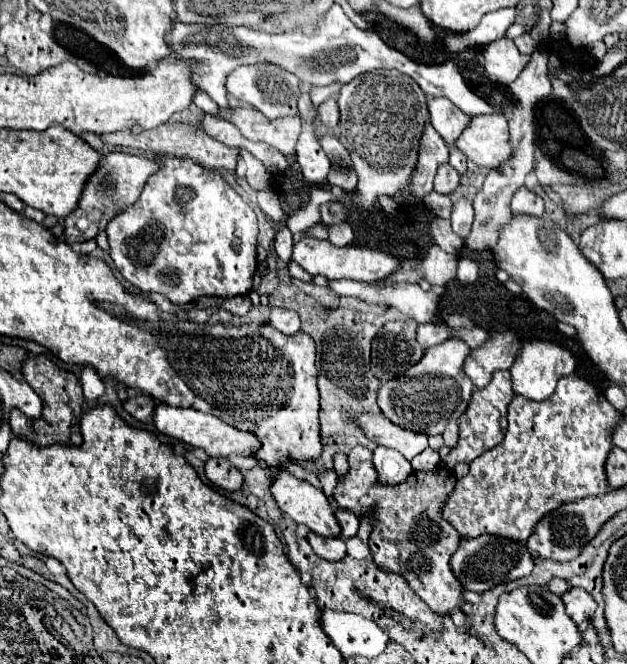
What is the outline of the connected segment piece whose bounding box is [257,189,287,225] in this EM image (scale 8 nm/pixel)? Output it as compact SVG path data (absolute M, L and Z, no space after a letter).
M269 189L257 191L257 203L259 203L261 211L263 211L265 215L269 215L269 219L271 219L273 225L283 225L283 219L285 219L287 215L285 215L285 211L281 209L279 197L277 197L273 191L269 191Z

